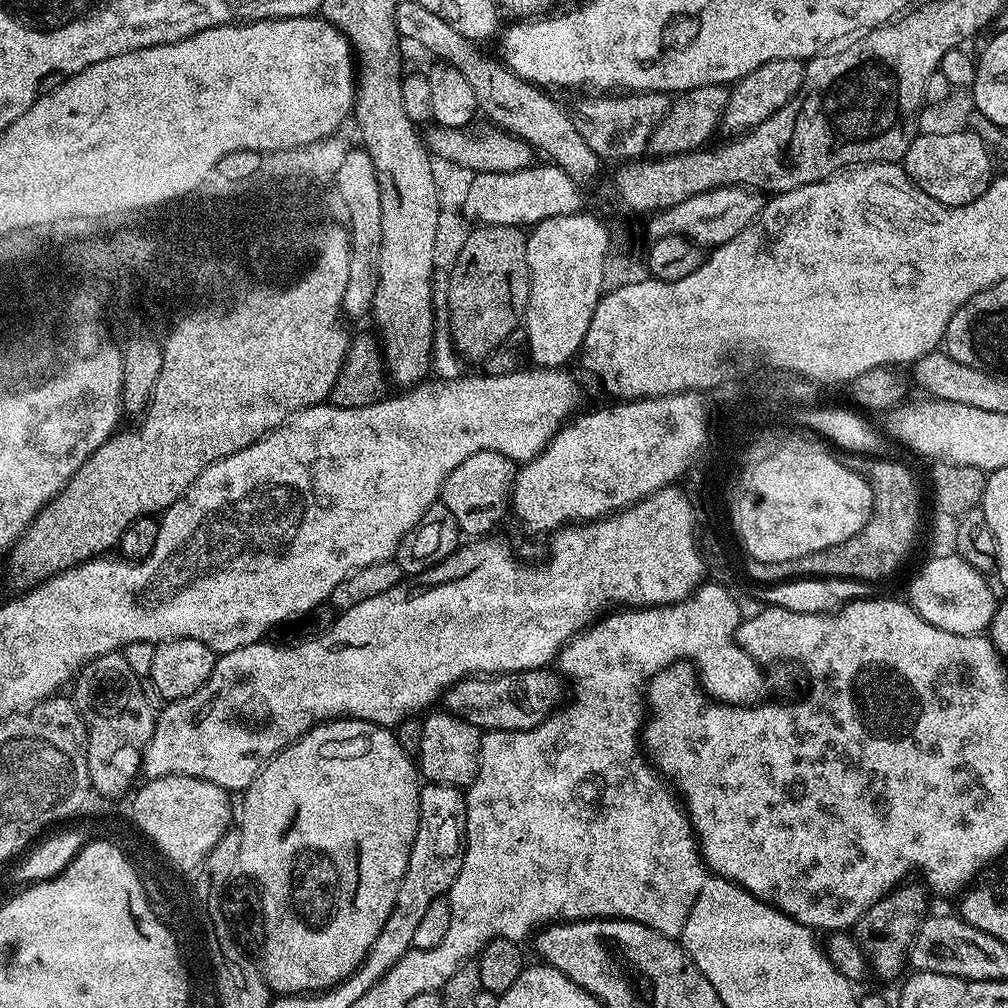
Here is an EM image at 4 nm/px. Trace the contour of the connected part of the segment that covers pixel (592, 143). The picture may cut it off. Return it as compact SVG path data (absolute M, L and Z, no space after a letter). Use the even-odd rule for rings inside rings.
M633 92L631 94L600 94L588 100L574 119L586 146L601 161L631 162L649 151L656 127L666 118L672 100L666 92Z

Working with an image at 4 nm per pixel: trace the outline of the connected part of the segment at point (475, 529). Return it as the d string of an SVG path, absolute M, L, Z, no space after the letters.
M479 452L470 454L466 462L454 466L454 470L444 480L439 499L454 514L461 533L468 538L484 538L500 519L510 504L514 464L497 452Z

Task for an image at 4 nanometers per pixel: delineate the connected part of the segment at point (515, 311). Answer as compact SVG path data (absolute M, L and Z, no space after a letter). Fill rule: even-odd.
M501 224L476 226L464 240L460 253L456 256L448 272L448 311L446 322L452 330L451 341L463 357L483 362L491 352L509 343L512 331L521 327L524 310L528 306L530 282L528 281L528 263L526 262L526 236L520 228L511 228Z

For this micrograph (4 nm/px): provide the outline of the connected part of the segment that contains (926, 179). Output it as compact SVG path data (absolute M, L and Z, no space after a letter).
M971 130L943 135L917 134L910 142L910 150L906 150L902 167L930 198L951 208L974 202L994 179L994 157L979 134Z

